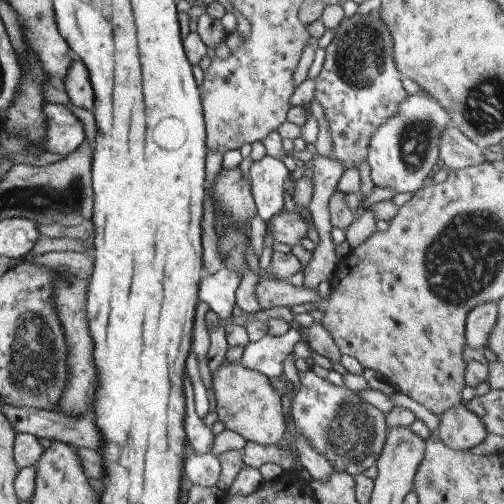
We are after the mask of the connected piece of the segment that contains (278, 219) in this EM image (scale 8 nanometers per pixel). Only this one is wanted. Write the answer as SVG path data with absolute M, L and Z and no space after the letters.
M295 210L290 213L277 214L265 224L266 231L269 229L273 240L283 242L289 247L300 244L303 239L307 238L305 236L307 234L307 223L301 219Z

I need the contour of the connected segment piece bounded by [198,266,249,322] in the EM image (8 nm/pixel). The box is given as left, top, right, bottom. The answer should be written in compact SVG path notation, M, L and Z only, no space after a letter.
M224 266L221 267L215 274L207 275L203 274L202 279L200 280L199 286L199 300L205 302L207 306L223 321L226 322L228 319L231 318L231 307L234 304L234 292L237 288L239 279L245 274L245 270L248 271L249 269L245 268L241 273L232 273L230 270L227 270Z

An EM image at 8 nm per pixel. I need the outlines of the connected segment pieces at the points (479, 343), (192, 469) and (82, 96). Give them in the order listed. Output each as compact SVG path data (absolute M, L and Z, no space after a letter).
M485 301L474 306L464 322L464 339L469 348L479 350L486 346L486 342L496 324L497 307L495 302Z
M210 453L203 455L187 454L183 460L183 474L191 485L214 487L220 476L220 465L217 456Z
M75 60L67 70L65 92L73 106L93 112L93 92L89 86L89 76L87 76L85 66L79 60Z

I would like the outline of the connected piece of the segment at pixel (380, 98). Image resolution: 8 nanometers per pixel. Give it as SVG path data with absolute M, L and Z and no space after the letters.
M377 12L344 19L334 34L331 43L324 49L324 60L319 74L315 77L312 100L317 100L323 110L323 118L331 137L330 159L342 164L343 169L357 168L368 153L368 142L372 133L398 111L398 104L406 97L401 84L401 74L396 70L392 58L392 37L387 25L380 20Z

